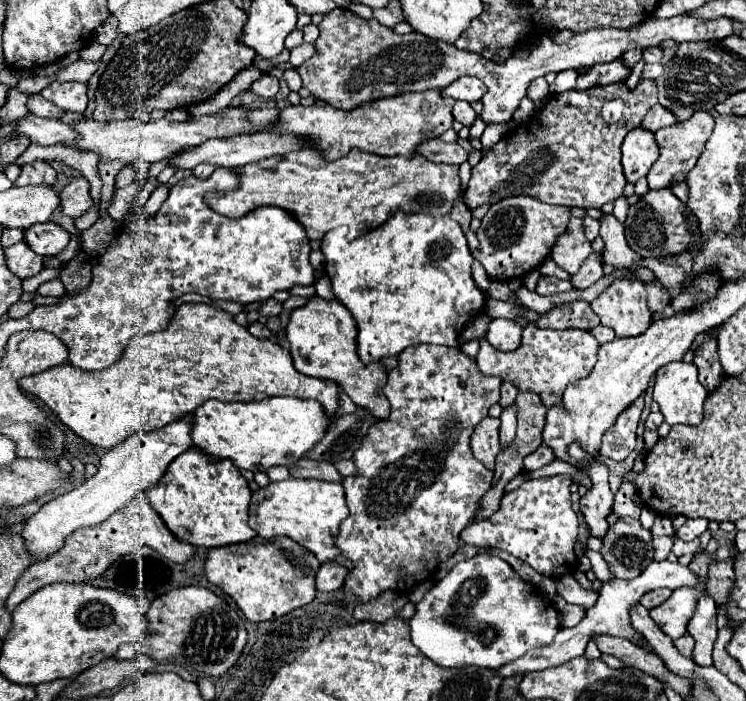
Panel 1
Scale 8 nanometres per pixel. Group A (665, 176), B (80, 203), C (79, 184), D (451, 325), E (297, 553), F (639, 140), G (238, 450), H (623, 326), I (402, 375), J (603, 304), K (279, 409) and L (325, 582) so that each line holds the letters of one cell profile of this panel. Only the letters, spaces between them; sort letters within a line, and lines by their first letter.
A
B C
D
E
F
G K
H J
I
L

